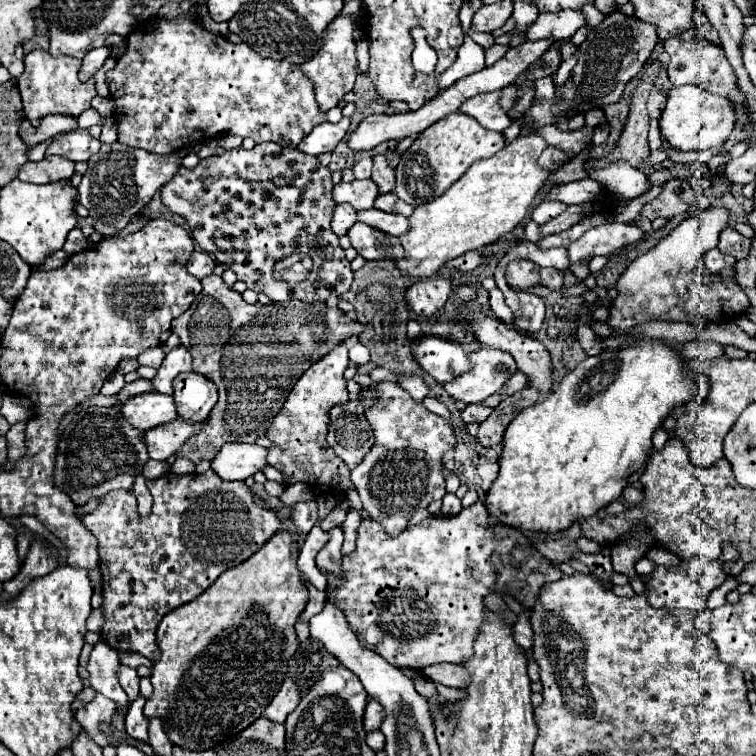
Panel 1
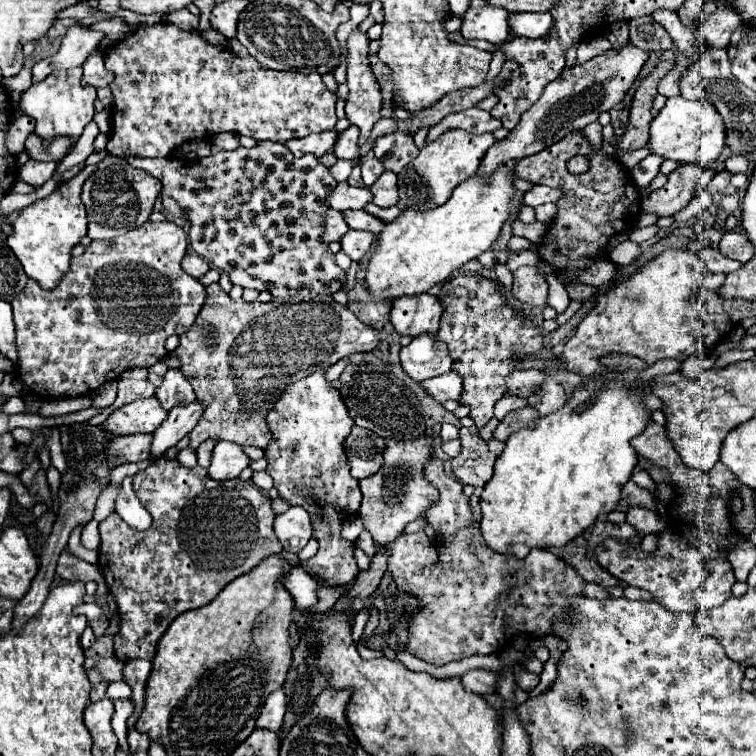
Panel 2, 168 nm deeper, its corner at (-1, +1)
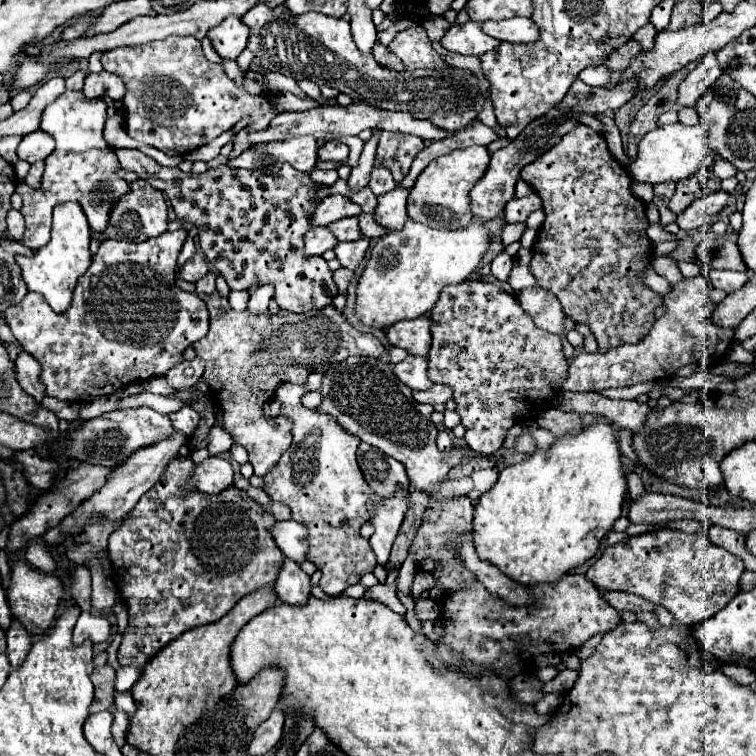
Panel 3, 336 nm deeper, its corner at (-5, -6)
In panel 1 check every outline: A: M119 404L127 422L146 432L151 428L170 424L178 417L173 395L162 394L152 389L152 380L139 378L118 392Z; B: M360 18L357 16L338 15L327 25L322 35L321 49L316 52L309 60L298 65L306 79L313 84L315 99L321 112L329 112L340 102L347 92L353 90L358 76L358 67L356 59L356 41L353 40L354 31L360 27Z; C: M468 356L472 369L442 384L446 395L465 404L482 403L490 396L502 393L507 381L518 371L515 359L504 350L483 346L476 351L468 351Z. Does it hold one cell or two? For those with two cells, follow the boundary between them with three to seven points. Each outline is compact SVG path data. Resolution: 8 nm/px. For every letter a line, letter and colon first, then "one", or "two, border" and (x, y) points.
A: two, border (152, 390), (133, 395), (121, 404)
B: one
C: one

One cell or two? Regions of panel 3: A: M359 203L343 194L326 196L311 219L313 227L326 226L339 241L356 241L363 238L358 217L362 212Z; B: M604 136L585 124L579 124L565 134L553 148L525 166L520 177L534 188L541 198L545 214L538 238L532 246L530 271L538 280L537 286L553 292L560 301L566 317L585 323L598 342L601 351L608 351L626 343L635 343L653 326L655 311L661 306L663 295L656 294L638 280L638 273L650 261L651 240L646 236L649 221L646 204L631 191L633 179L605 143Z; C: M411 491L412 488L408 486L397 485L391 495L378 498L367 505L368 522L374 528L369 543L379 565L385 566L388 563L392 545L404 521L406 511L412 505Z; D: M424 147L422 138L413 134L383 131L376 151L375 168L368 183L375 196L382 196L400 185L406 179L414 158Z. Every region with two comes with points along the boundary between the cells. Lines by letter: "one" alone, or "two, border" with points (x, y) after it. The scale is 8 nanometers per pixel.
A: two, border (356, 217), (342, 217), (332, 221), (327, 226)
B: one
C: one
D: two, border (375, 166), (379, 165), (387, 168), (397, 184)

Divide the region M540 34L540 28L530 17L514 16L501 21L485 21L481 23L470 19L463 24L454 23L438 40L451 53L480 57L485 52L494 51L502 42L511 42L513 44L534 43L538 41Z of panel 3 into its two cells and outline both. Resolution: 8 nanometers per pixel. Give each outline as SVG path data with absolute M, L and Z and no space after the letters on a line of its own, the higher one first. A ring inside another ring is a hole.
M514 16L501 21L482 22L482 30L501 42L534 43L540 38L540 28L530 17Z
M472 19L463 24L454 23L438 40L451 53L479 57L485 52L494 51L502 44L482 30L480 21Z

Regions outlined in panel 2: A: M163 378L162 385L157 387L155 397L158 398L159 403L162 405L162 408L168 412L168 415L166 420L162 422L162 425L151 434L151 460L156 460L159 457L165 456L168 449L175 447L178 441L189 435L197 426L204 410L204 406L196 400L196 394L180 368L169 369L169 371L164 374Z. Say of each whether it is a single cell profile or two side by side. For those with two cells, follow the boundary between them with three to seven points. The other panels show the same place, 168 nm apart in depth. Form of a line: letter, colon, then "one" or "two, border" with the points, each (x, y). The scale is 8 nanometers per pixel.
A: two, border (197, 400), (174, 406), (168, 412)

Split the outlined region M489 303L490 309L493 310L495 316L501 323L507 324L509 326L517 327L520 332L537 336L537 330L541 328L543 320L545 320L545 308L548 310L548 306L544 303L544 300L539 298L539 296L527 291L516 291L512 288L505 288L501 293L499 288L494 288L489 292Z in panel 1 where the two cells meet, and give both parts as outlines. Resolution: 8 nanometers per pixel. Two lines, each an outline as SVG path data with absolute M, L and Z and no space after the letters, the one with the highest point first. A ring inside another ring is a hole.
M510 287L505 288L502 294L507 306L513 311L515 327L520 332L537 336L537 330L545 320L545 308L548 310L544 300L527 291L516 291Z
M494 288L494 290L489 292L489 303L491 307L490 309L493 310L495 316L501 320L501 323L507 324L509 326L515 326L513 311L507 306L505 297L499 288Z

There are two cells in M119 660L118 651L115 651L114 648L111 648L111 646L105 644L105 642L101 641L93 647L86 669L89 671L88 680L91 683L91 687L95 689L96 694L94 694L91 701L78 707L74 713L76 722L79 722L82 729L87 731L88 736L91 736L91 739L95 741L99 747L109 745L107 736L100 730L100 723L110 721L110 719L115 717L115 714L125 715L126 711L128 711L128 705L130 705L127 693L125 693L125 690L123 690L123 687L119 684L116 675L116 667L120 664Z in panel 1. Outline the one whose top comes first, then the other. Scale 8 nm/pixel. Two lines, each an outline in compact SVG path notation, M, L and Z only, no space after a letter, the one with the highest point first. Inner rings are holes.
M101 641L93 647L86 669L91 687L115 702L116 714L125 715L130 702L116 675L119 660L118 651Z
M96 692L91 701L78 707L74 717L82 729L87 731L88 736L91 736L91 739L99 747L104 747L109 745L109 741L107 736L100 730L100 723L110 721L115 717L115 714L115 702Z

